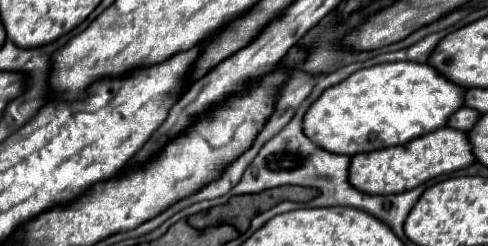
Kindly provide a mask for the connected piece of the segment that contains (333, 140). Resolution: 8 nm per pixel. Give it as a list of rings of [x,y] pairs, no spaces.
[[[399,61],[359,69],[345,81],[323,91],[303,119],[307,137],[319,147],[357,155],[393,145],[405,145],[425,133],[445,127],[449,117],[465,105],[465,87],[439,75],[427,63]]]

